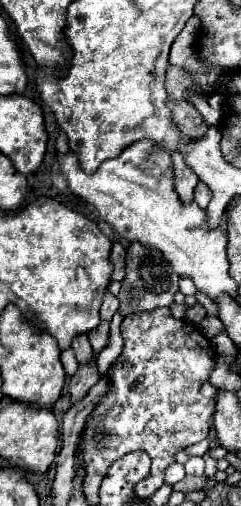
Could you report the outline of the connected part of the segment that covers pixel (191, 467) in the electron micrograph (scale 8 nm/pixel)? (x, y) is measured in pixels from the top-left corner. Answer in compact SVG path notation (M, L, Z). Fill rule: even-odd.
M192 456L192 458L184 464L184 470L186 470L186 474L202 476L202 474L204 474L204 458L200 458L200 456Z

